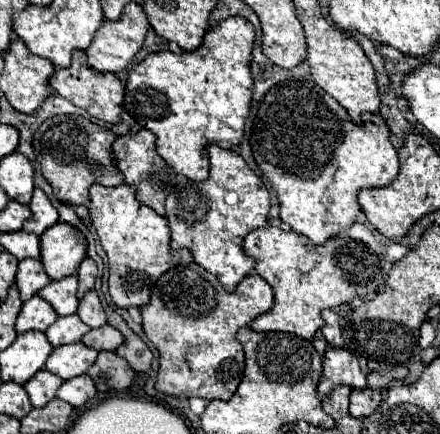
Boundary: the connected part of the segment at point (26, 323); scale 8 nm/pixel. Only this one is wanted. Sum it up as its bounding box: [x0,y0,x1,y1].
[16,295,58,333]

